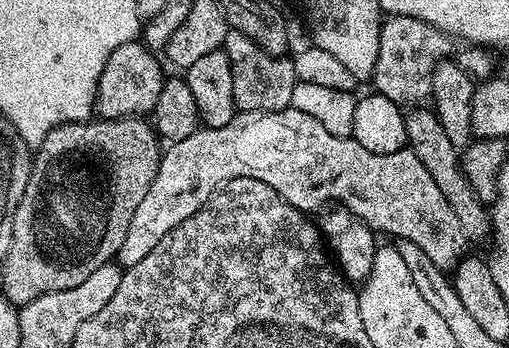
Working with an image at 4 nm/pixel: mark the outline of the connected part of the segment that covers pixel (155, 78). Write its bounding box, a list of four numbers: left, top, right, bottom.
[95,40,166,118]

